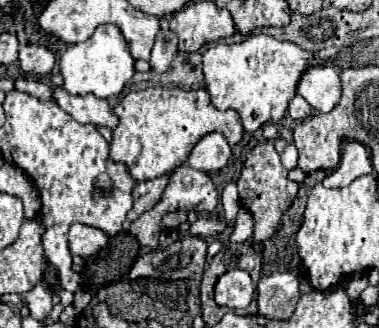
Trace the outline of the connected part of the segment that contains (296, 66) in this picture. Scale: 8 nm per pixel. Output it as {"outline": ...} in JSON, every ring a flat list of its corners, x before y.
{"outline":[[259,33,247,37,241,43,217,43,209,47,203,53,203,79,211,103,217,109,237,111,243,131,253,133,267,121,277,123,285,115,301,73,317,63,323,61,315,53,303,51,295,43,279,41,271,35]]}

